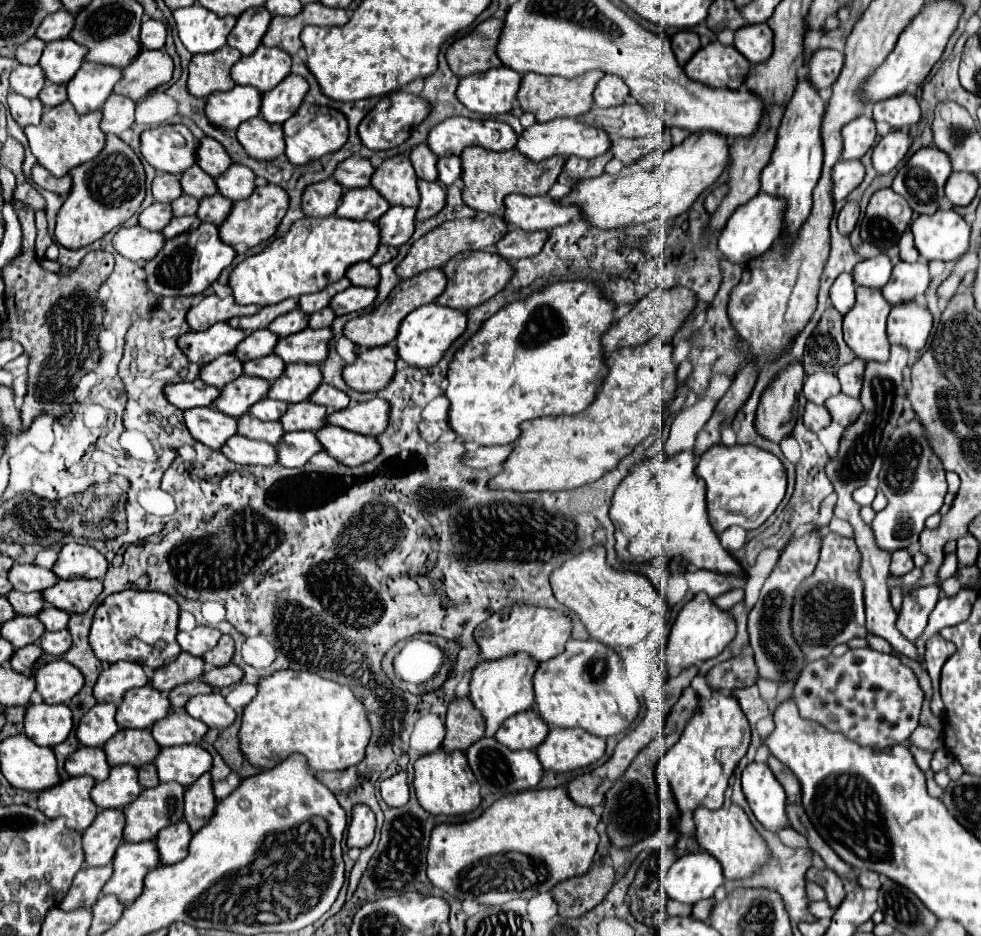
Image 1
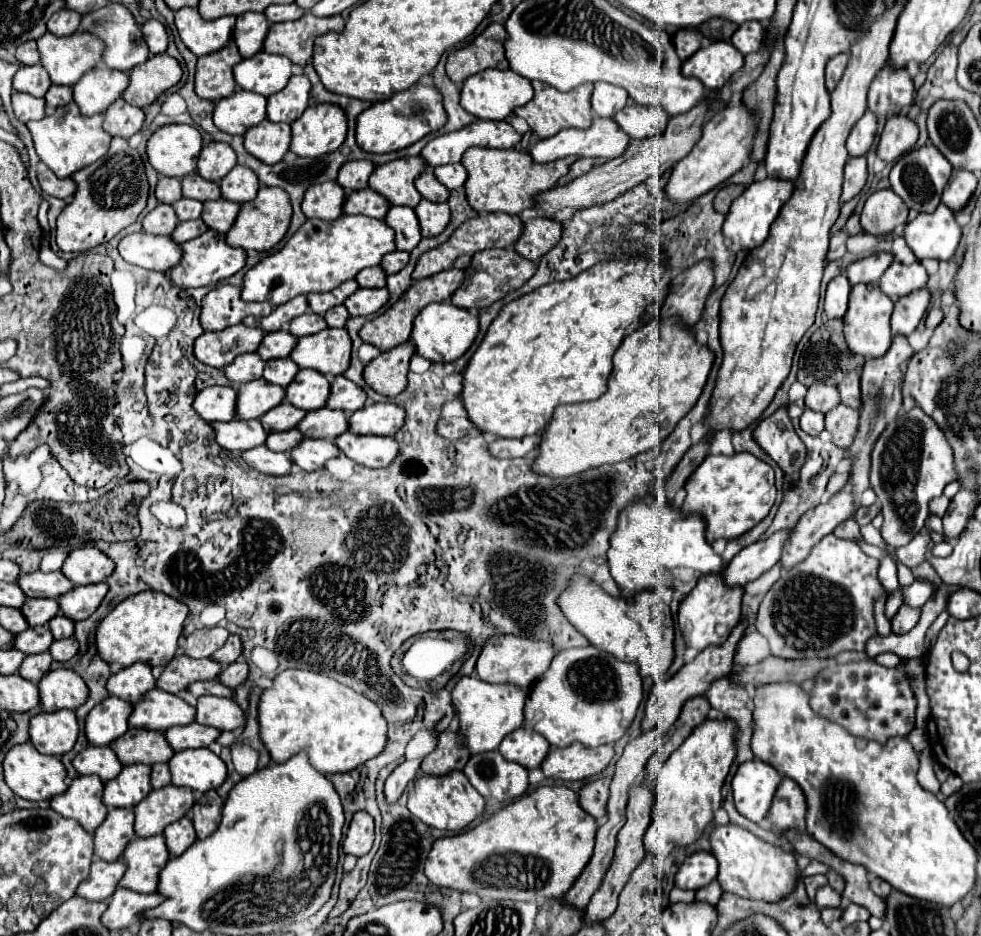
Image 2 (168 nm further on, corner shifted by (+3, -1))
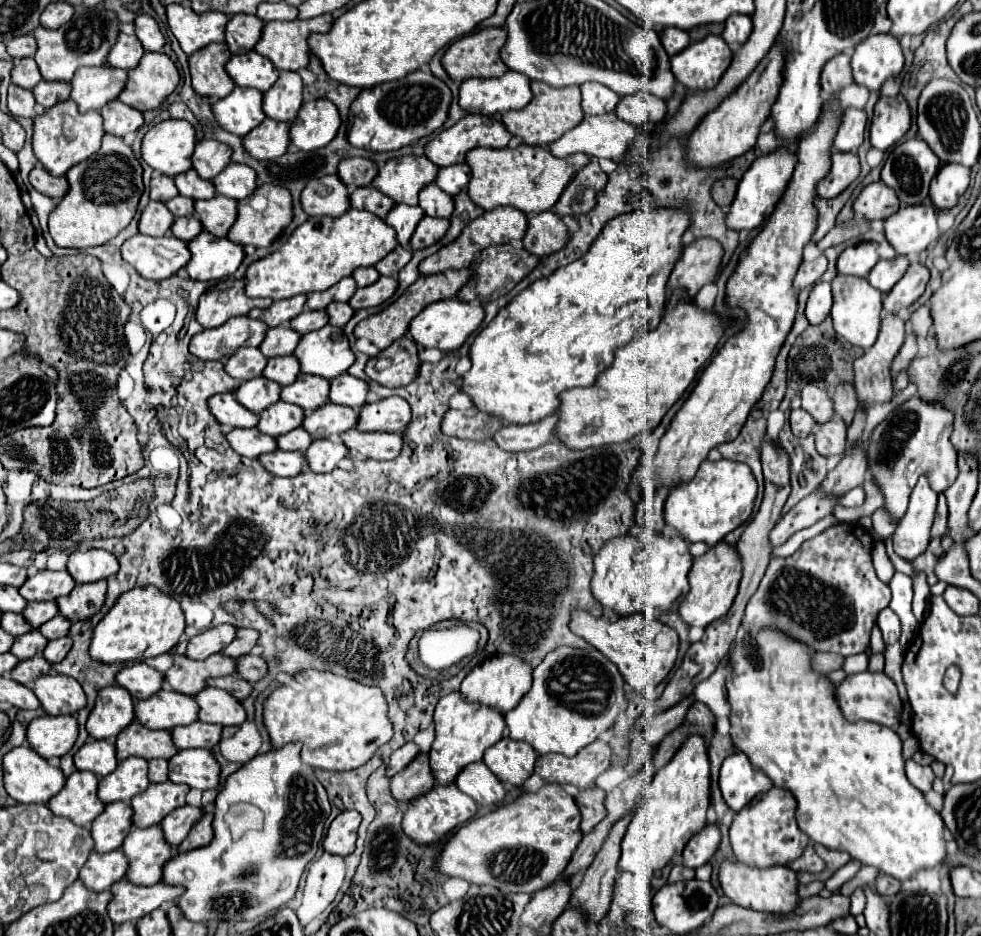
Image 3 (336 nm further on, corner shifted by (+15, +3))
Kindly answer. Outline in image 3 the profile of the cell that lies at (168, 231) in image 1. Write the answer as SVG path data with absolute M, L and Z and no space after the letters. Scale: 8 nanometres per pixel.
M195 216L177 218L177 220L173 222L173 226L171 226L171 234L173 234L175 238L179 238L179 240L185 240L185 242L193 240L201 230L203 230L203 226L201 226L201 222L199 222Z

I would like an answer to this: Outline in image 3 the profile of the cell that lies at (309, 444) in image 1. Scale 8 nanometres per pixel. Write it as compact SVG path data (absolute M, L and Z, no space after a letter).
M319 438L319 440L313 440L303 454L313 472L329 472L337 466L341 458L349 454L349 450L347 446L343 446L343 442L331 442L331 440Z

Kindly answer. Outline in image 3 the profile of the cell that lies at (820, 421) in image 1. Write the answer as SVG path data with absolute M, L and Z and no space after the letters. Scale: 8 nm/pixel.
M797 408L797 410L791 410L789 424L791 424L791 430L793 430L795 436L799 436L799 438L807 438L817 422L815 422L805 410Z

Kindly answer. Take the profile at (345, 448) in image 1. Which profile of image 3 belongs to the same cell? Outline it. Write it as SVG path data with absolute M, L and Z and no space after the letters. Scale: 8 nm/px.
M355 428L341 434L343 444L353 452L373 460L393 460L401 452L401 436L389 432L359 432Z

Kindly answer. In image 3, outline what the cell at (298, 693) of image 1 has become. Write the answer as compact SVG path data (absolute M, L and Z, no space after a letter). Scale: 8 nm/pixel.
M301 670L293 674L293 680L297 682L297 686L283 684L275 688L263 702L263 722L273 748L281 748L289 742L301 740L301 760L305 764L321 770L355 770L357 766L365 764L381 744L391 740L393 728L387 718L387 702L377 686L365 686L357 680L323 670Z

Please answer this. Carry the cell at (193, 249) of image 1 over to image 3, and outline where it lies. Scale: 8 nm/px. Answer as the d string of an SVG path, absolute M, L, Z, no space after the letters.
M203 230L187 246L191 260L183 270L191 280L219 280L223 276L231 276L245 256L241 244L227 238L215 238L207 230Z

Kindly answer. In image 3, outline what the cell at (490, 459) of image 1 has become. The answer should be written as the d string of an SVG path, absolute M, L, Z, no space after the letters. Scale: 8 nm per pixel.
M551 414L541 422L533 422L529 426L503 426L495 432L493 440L501 450L507 450L507 452L533 450L553 440L555 424L557 424L557 414Z

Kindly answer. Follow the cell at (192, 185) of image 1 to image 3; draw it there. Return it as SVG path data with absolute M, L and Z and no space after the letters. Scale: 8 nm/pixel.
M193 168L175 176L175 186L181 196L199 200L199 198L213 198L215 186L209 180L203 180Z

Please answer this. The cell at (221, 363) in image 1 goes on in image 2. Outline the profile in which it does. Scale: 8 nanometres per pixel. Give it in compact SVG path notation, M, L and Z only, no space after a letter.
M241 354L233 360L233 364L223 368L225 376L233 382L233 388L261 378L263 370L265 370L265 362L261 360L259 354Z

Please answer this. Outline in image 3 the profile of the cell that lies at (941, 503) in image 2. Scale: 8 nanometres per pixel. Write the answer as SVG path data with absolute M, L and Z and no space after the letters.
M919 478L917 486L911 492L907 514L901 518L893 534L893 548L897 556L913 560L927 550L936 507L937 492L929 488L927 478Z

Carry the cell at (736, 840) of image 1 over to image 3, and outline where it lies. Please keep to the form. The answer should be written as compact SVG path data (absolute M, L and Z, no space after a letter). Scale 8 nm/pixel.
M723 860L719 868L719 882L721 890L725 896L731 898L731 902L753 908L753 910L763 910L763 912L789 912L797 904L797 874L789 870L787 866L775 864L769 868L755 868L747 866L739 860Z

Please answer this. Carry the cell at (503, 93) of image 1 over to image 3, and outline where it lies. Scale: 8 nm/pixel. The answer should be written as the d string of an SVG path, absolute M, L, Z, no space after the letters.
M505 72L499 78L467 78L459 86L459 106L469 114L483 116L519 110L533 98L529 82L519 72Z

